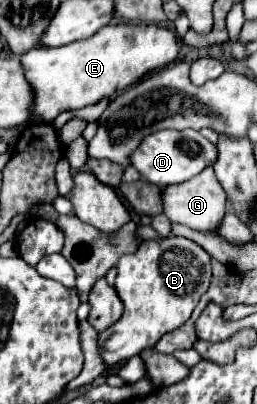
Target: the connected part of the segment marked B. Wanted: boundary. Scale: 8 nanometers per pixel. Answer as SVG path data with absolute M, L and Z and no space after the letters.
M167 236L161 242L145 240L137 252L121 256L117 264L115 290L125 306L123 316L99 334L99 348L105 364L141 354L159 342L173 328L183 326L201 294L209 288L211 264L209 254L195 242L179 236Z

